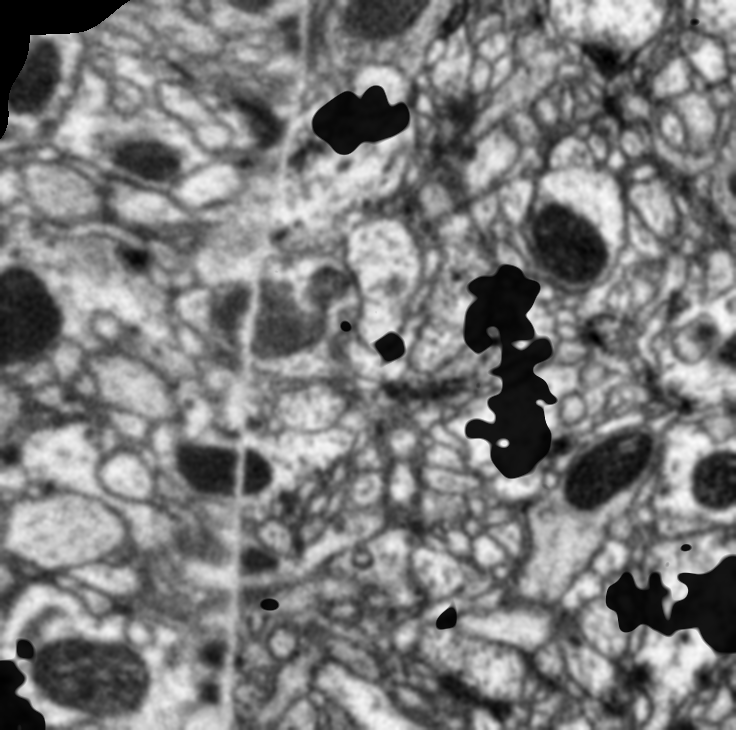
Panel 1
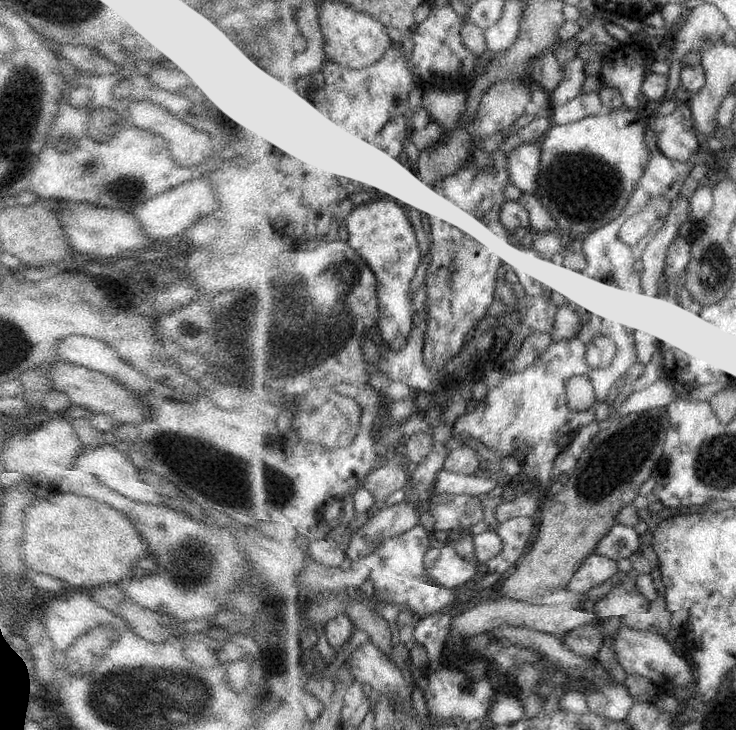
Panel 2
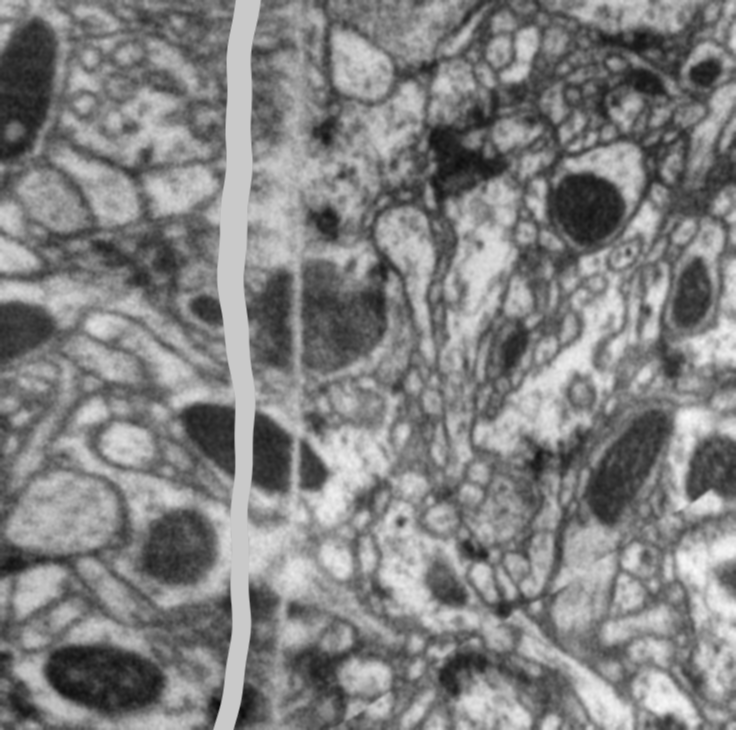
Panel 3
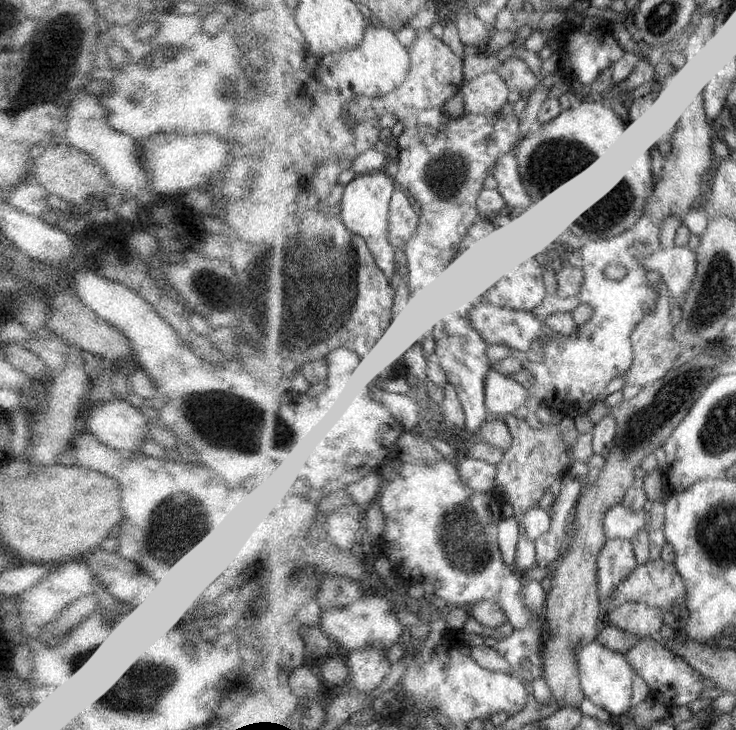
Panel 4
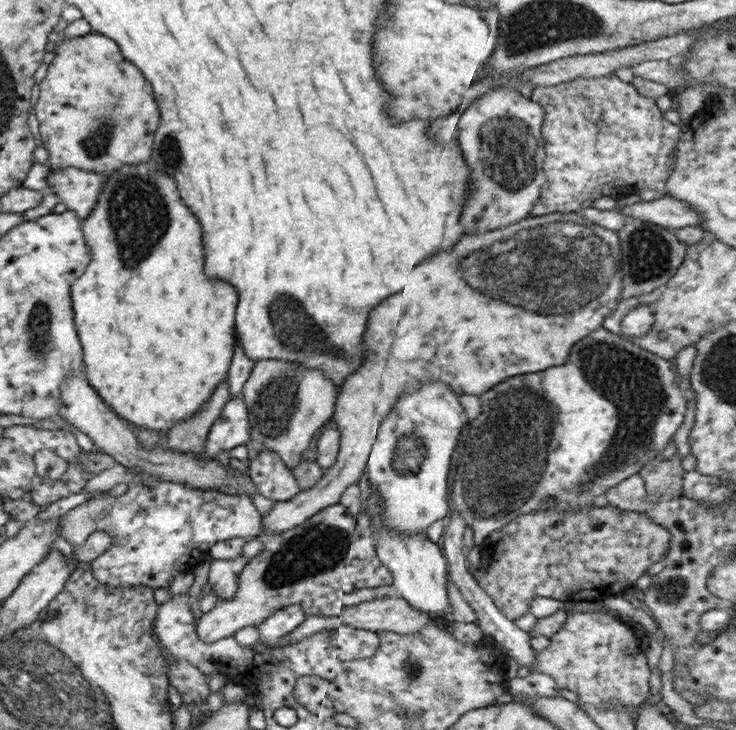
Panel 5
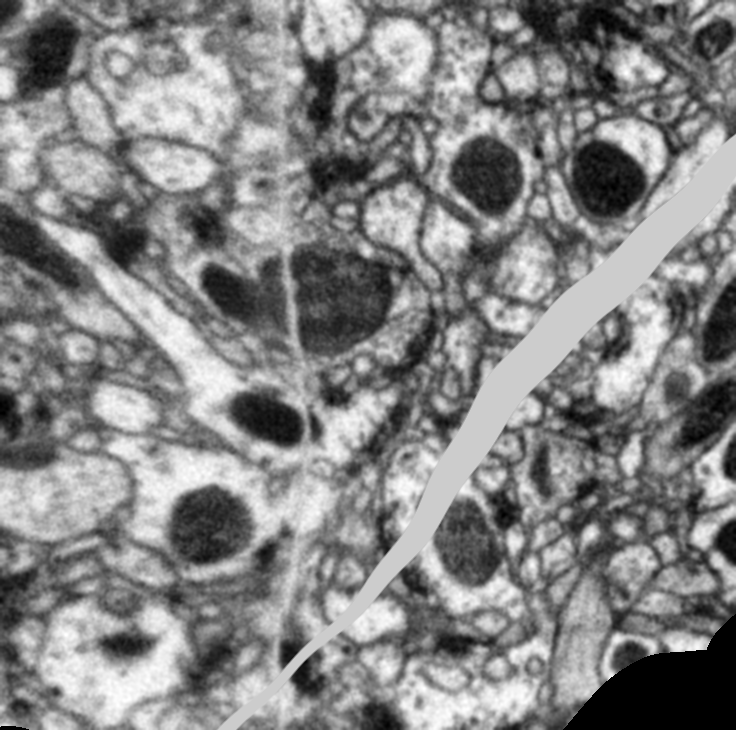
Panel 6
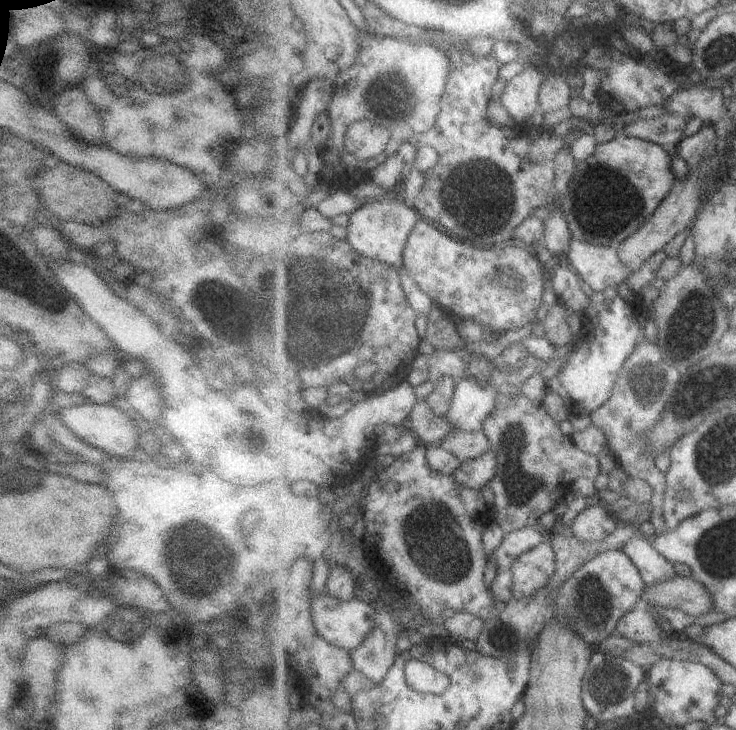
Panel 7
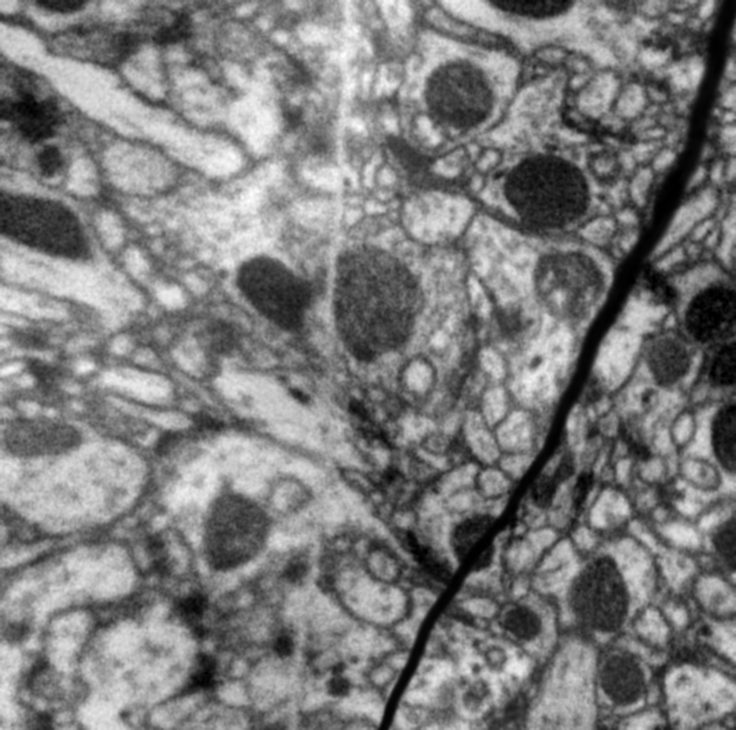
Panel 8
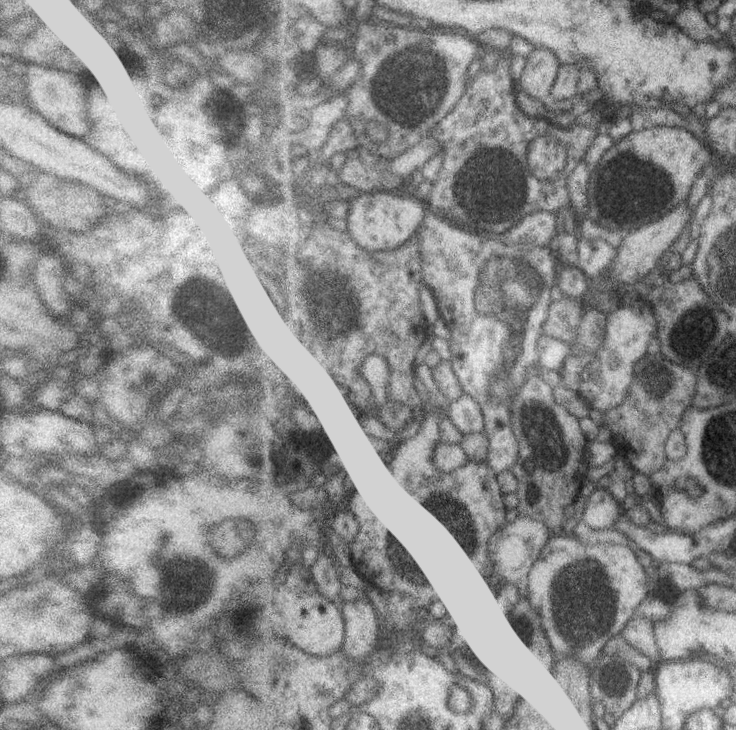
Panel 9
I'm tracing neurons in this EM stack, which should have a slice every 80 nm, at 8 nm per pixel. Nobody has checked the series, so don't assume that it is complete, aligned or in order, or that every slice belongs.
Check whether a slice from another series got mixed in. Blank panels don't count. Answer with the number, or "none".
5

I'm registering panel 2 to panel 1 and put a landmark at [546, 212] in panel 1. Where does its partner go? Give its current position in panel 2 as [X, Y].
[550, 162]

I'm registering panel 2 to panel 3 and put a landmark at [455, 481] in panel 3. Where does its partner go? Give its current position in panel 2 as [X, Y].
[430, 473]

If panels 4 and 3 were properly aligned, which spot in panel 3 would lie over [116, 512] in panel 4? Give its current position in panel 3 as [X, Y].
[109, 518]

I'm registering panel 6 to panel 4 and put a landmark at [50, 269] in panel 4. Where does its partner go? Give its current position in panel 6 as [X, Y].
[75, 263]

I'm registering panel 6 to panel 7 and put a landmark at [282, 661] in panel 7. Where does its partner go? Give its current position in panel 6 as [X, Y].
[279, 638]

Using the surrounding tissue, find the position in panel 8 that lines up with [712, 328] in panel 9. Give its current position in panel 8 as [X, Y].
[730, 315]

